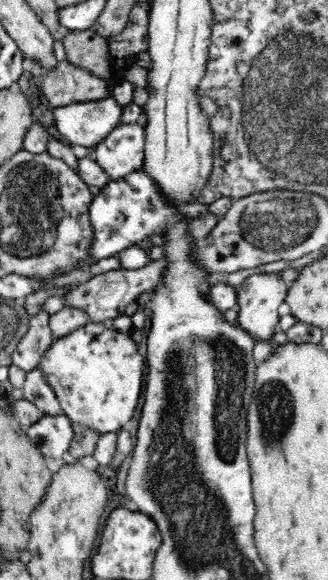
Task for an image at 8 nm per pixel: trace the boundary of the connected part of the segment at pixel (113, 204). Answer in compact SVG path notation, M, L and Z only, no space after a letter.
M141 169L124 177L111 180L97 195L89 201L88 219L91 227L91 242L87 249L87 261L96 263L101 259L112 257L115 253L130 246L136 246L138 241L146 239L153 233L158 234L175 217L197 218L202 215L224 216L233 201L227 197L218 199L212 206L202 206L201 203L188 203L188 206L168 206L167 201L159 195L152 180Z

